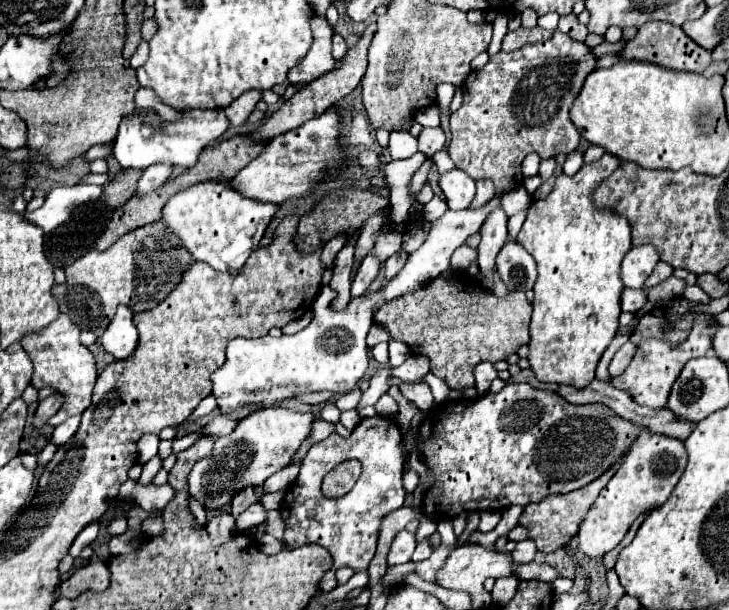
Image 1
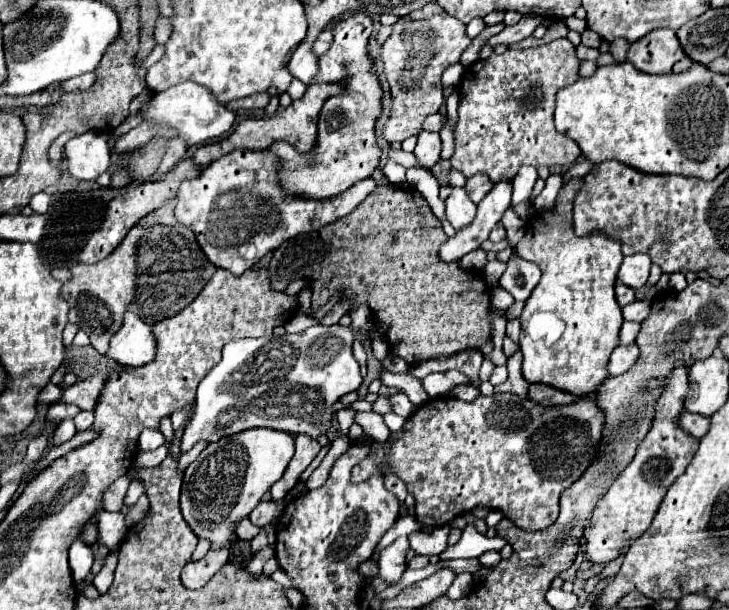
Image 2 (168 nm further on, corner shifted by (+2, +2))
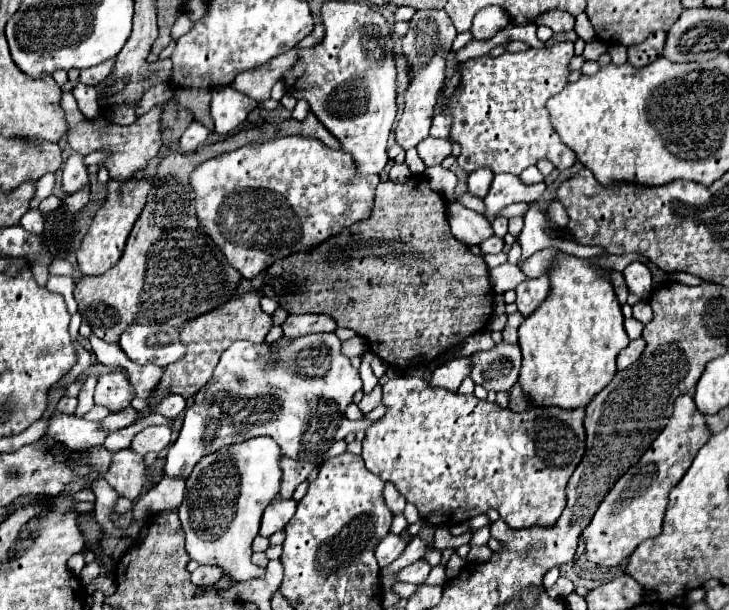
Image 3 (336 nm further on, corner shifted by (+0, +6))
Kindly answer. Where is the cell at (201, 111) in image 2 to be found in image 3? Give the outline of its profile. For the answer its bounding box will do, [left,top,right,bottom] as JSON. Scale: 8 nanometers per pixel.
[209,86,259,134]

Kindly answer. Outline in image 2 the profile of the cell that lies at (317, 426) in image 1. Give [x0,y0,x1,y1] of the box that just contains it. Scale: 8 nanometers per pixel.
[271,434,321,500]

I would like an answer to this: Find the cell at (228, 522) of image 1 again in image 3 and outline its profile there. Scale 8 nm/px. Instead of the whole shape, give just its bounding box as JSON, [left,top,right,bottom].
[191,565,223,586]

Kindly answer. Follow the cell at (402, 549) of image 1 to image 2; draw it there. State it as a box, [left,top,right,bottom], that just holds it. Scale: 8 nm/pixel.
[377,536,409,584]

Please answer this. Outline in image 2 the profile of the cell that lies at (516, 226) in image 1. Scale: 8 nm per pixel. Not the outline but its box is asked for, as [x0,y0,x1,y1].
[513,166,537,206]

